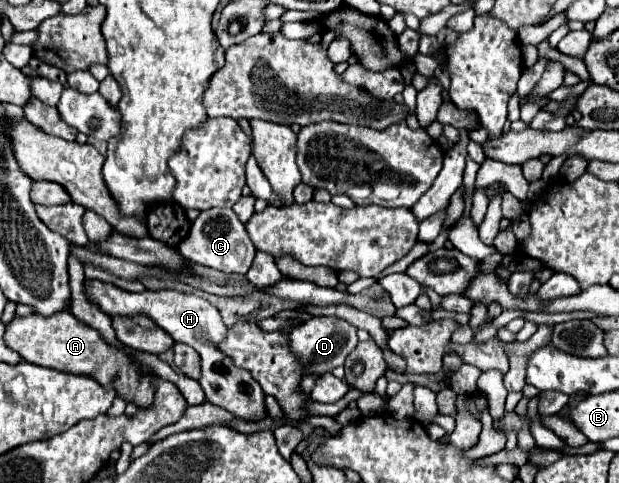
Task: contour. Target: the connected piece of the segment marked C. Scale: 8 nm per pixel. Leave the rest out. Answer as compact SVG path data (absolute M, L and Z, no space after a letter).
M231 208L201 212L197 220L191 224L191 230L187 232L187 238L183 240L183 244L177 246L177 250L191 262L221 270L225 274L247 274L257 252L245 226L239 222L237 214Z

